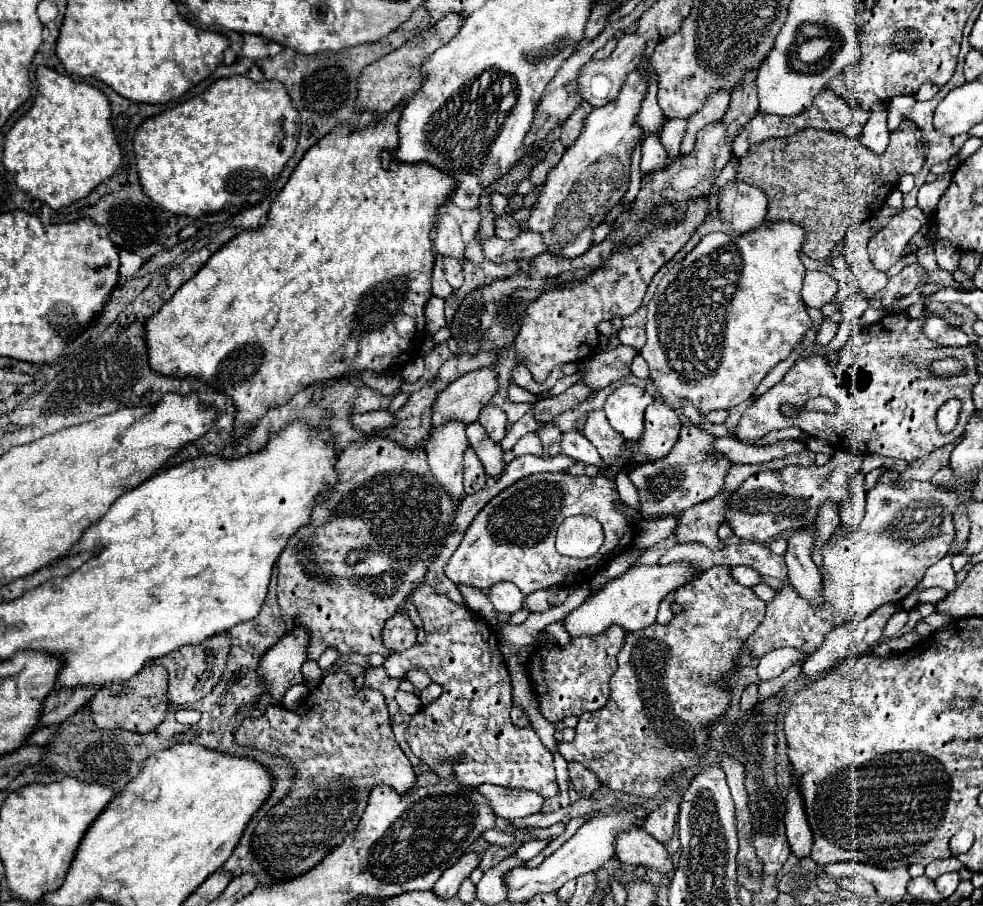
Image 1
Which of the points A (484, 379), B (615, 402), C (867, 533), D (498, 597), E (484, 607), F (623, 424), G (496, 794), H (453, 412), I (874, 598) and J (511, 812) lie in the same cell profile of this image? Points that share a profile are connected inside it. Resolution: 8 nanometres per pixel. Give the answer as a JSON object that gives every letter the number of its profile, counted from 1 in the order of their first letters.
{"A":1,"B":2,"C":3,"D":4,"E":5,"F":2,"G":6,"H":1,"I":3,"J":6}

